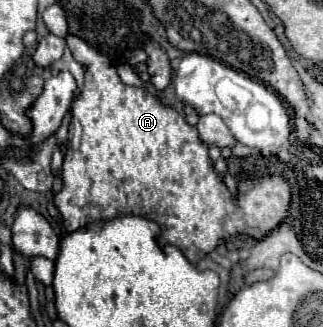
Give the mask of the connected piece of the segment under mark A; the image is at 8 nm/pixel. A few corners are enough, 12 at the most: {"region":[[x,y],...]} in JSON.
{"region":[[65,37],[67,233],[137,215],[201,261],[289,211],[283,175],[231,193],[197,129]]}

